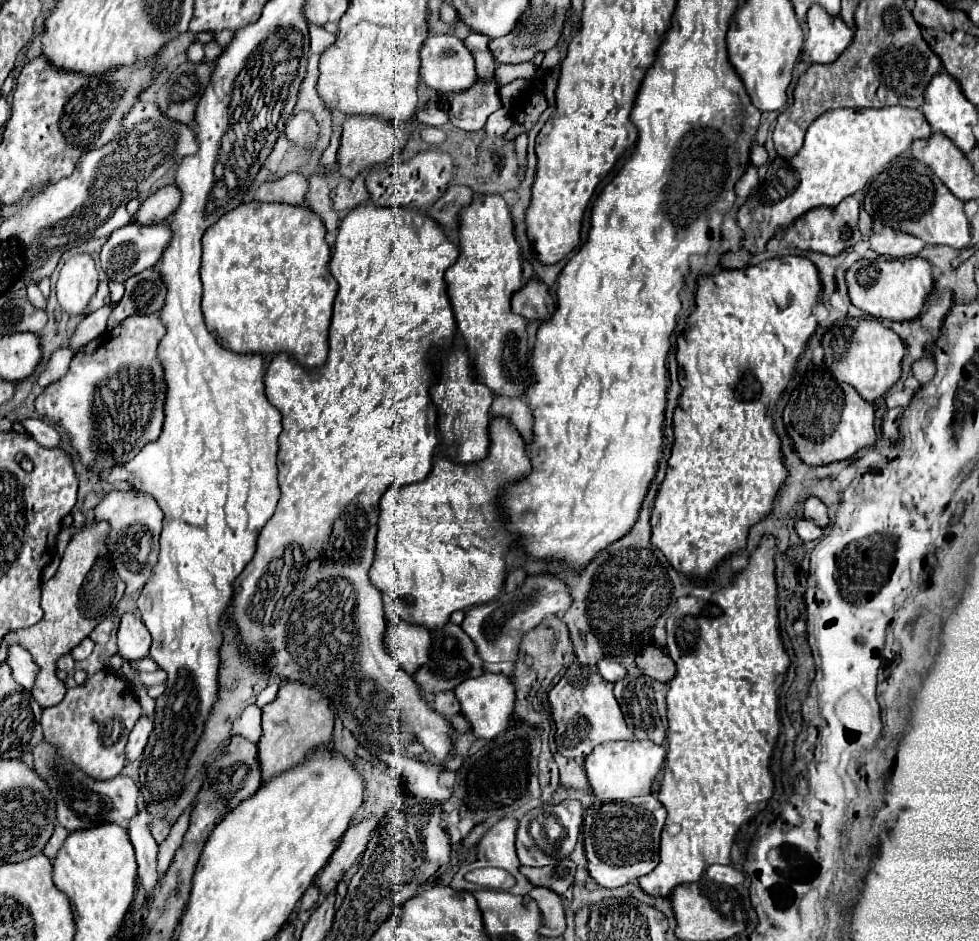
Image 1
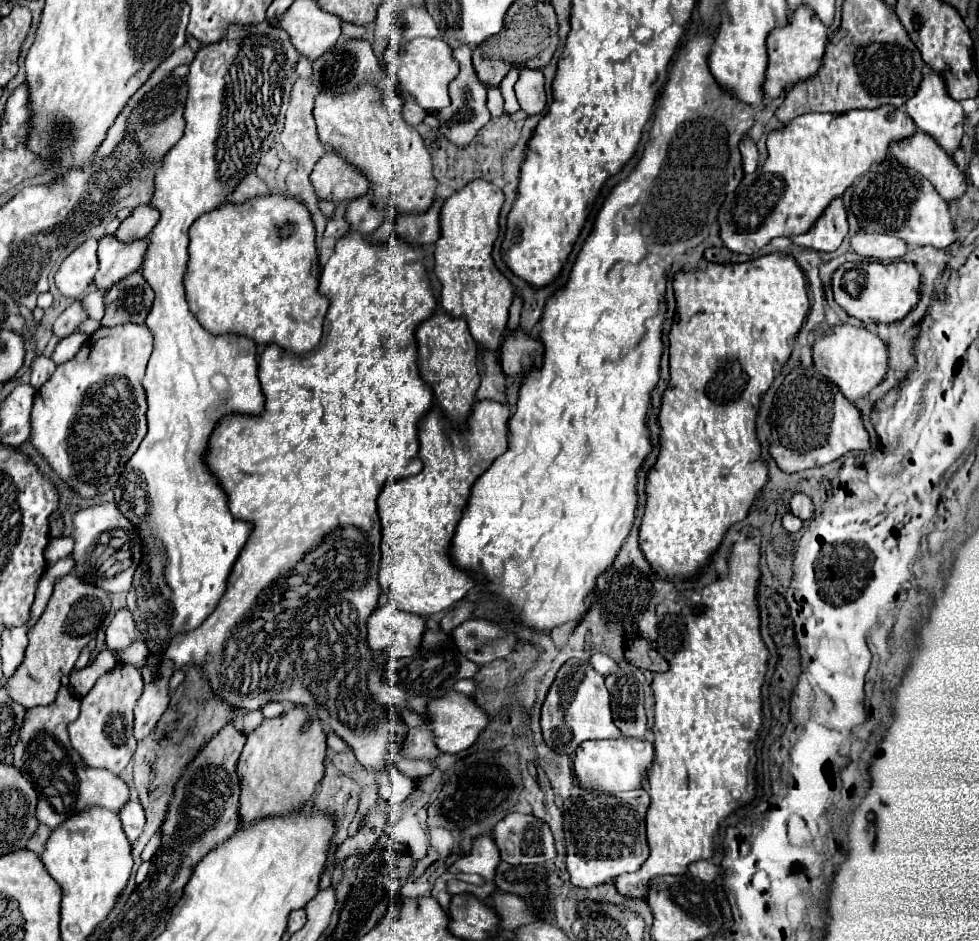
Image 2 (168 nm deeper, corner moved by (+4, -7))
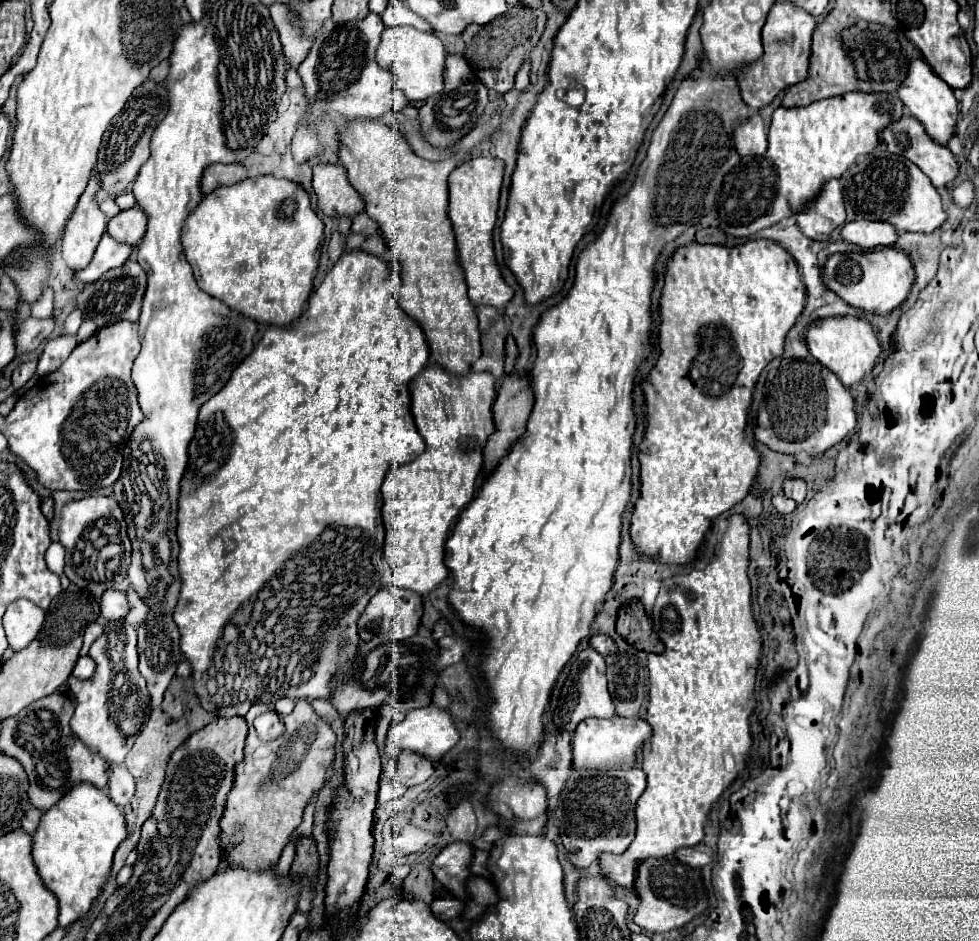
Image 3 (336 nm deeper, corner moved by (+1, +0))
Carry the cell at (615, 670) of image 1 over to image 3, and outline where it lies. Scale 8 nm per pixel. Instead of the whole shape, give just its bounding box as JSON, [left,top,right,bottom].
[589,633,615,655]

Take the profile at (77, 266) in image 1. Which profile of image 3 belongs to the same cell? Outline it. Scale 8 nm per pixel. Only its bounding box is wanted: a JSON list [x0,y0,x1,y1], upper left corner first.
[61,173,109,271]

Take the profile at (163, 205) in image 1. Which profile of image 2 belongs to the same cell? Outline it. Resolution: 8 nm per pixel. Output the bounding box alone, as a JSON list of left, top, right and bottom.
[114,204,160,242]

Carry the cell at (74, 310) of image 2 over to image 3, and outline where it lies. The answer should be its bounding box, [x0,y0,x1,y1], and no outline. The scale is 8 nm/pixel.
[15,317,55,355]

